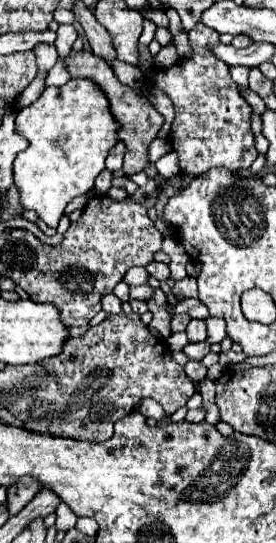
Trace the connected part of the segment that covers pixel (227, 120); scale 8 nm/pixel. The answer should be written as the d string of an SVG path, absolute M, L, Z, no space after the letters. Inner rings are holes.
M198 21L196 27L188 33L192 57L180 59L166 69L154 65L144 75L174 103L176 117L172 123L172 147L180 159L182 173L190 177L204 175L214 167L224 167L232 173L238 173L248 169L258 157L254 135L250 131L252 107L246 103L238 91L238 85L232 81L230 65L212 53L212 47L220 43L218 37L220 35L214 29L204 27L204 23Z

